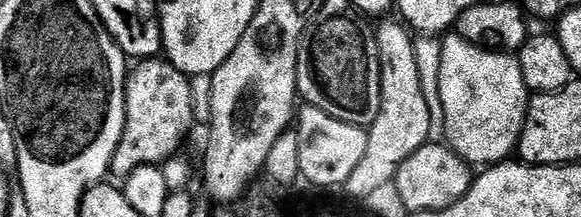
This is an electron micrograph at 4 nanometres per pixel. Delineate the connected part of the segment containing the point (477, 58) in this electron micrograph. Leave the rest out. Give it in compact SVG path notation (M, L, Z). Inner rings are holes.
M448 36L442 41L438 79L443 140L469 166L491 167L507 162L511 158L508 156L517 152L530 100L519 60L507 52L472 44L460 36Z

